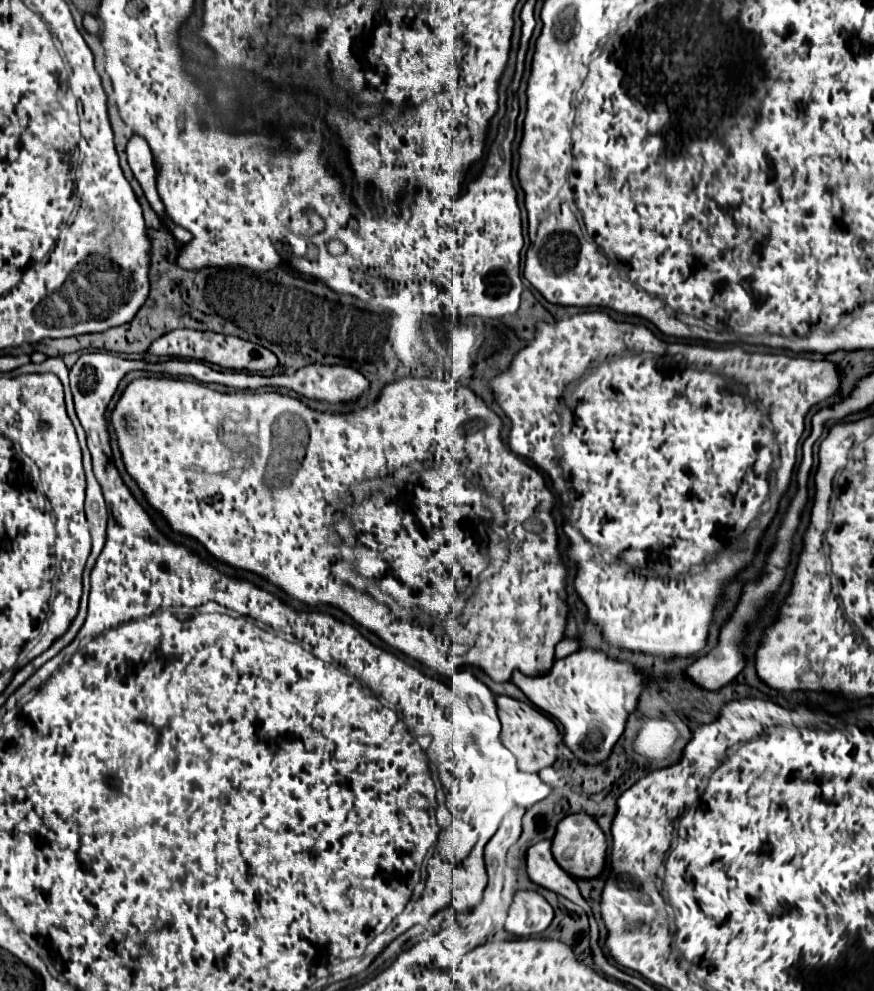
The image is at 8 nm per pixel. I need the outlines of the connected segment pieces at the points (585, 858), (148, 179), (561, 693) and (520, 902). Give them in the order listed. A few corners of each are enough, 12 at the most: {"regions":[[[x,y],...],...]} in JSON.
{"regions":[[[588,814],[552,838],[554,860],[576,878],[604,868],[606,838]],[[132,136],[128,164],[150,206],[162,216],[156,168],[144,138]],[[582,648],[548,674],[512,672],[562,724],[566,748],[604,762],[648,678]],[[516,892],[504,928],[514,936],[546,930],[552,906]]]}

